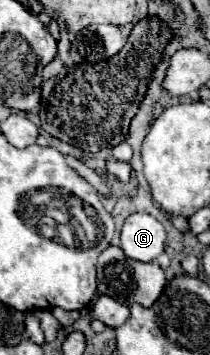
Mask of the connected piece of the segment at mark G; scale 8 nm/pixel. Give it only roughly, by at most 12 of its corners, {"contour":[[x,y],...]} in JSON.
{"contour":[[132,213],[120,247],[136,261],[156,261],[166,247],[164,225]]}

